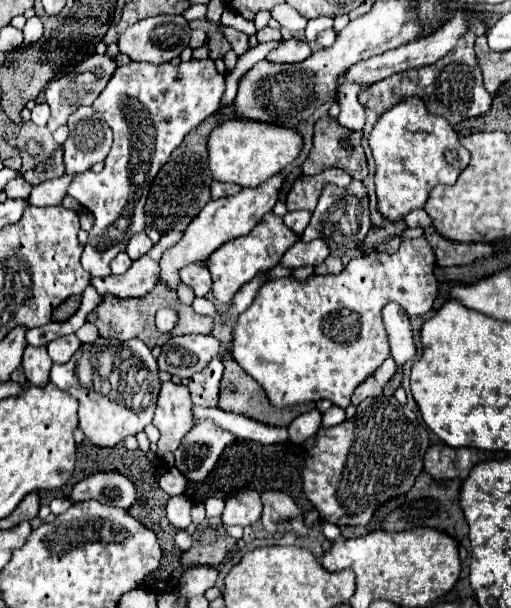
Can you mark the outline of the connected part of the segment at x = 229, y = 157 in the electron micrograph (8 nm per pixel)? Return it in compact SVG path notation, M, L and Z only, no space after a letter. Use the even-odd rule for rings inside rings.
M228 120L214 128L208 140L210 170L220 182L234 182L244 188L256 188L268 178L280 174L302 152L302 134L296 128L284 128L258 120Z

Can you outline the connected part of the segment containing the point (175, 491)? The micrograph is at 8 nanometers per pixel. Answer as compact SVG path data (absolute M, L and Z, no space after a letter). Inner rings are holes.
M170 468L166 474L160 476L158 480L158 486L168 494L168 496L180 496L184 494L186 486L188 486L188 478L178 472L178 468Z

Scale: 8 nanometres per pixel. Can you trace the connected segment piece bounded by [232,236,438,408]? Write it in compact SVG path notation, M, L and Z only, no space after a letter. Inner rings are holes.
M422 236L416 240L402 240L400 250L394 254L370 252L362 258L354 258L340 274L314 274L306 280L274 278L260 288L252 306L238 318L232 332L232 356L238 366L266 390L268 398L278 408L316 402L322 398L328 398L338 408L346 408L352 392L390 356L382 308L388 302L398 302L408 316L422 316L432 310L436 294L438 282L434 278L434 252Z

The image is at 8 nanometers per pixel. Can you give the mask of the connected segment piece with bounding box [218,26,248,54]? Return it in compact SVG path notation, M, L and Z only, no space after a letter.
M220 26L218 32L232 44L232 50L236 54L244 54L248 50L248 36L236 28L230 28L230 26Z

